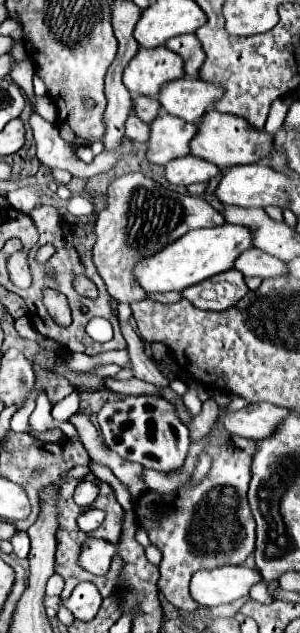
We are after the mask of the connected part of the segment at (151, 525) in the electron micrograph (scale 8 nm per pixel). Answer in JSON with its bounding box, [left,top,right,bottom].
[134,423,256,613]

